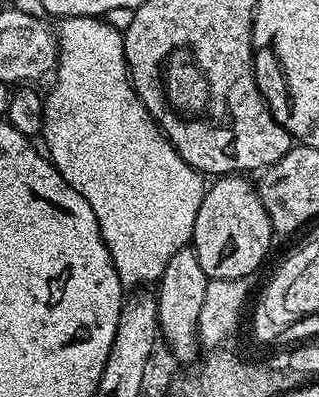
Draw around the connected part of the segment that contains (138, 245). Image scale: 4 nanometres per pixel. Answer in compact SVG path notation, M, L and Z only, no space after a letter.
M67 16L60 21L61 25L56 25L55 35L57 38L57 67L55 75L52 77L53 85L49 88L49 93L44 93L45 117L41 127L41 136L45 140L44 151L51 161L57 173L65 179L65 182L72 186L79 195L83 197L95 210L95 218L99 222L99 230L103 242L113 259L115 270L119 274L122 285L126 289L138 287L137 284L137 264L157 264L163 260L161 248L157 245L157 240L161 240L169 232L169 196L194 196L200 198L205 195L207 180L196 168L191 167L184 158L176 152L171 141L165 137L164 132L157 127L157 121L153 115L143 106L143 102L138 98L137 91L133 88L133 81L129 79L129 67L125 61L125 37L120 31L117 32L108 24L108 19L95 16Z

